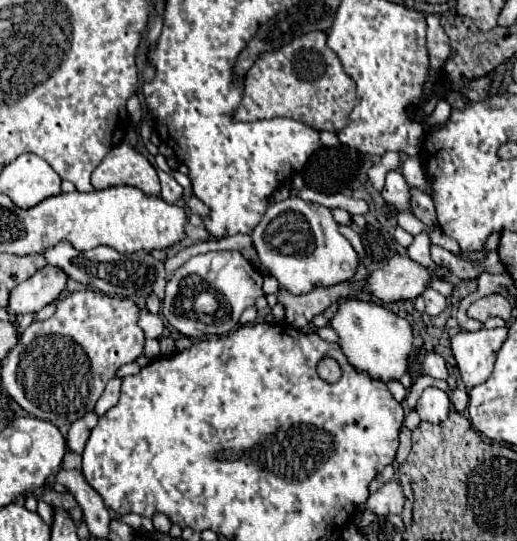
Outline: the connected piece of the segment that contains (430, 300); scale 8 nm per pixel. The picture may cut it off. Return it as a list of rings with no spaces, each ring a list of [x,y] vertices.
[[[430,287],[425,290],[422,297],[425,301],[425,312],[430,316],[437,316],[446,308],[446,297]]]

